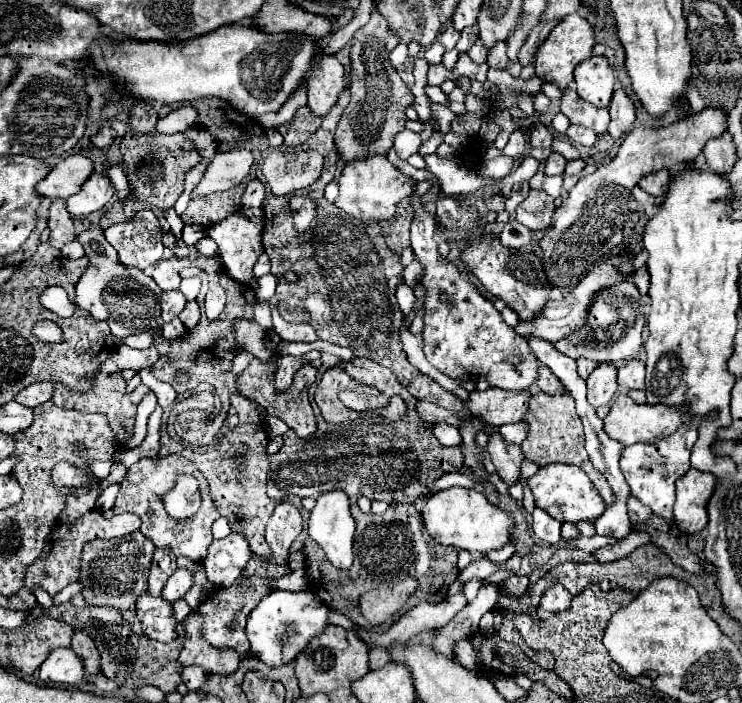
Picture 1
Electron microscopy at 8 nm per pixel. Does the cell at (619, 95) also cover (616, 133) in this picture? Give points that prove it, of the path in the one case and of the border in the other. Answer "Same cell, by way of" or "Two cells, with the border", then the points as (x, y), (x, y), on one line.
Same cell, by way of (621, 123)

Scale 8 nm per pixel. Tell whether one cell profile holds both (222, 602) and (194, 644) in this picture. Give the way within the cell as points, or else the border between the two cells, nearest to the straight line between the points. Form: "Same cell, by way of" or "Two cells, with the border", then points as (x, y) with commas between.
Two cells, with the border (200, 608), (200, 612), (204, 615), (203, 635), (205, 639), (212, 646), (231, 648)

